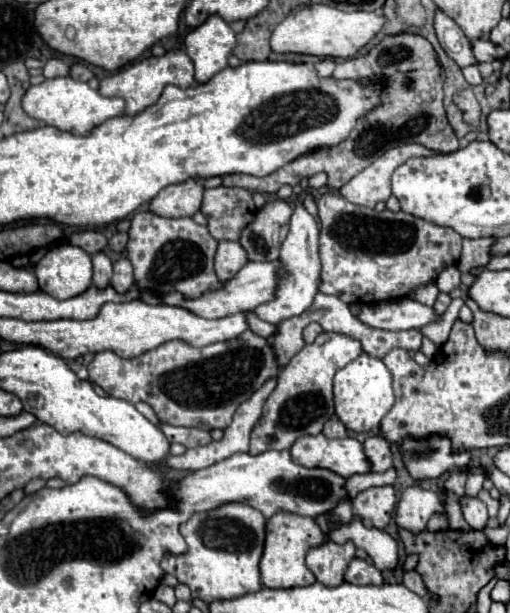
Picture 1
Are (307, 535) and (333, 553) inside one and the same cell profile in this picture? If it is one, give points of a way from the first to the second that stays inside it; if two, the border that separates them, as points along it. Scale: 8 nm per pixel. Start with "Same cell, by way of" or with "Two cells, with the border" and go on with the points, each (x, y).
Two cells, with the border (317, 581), (312, 570), (306, 566), (305, 557), (312, 548), (324, 545), (327, 539), (329, 539)

